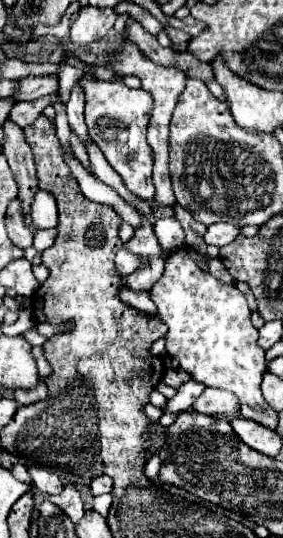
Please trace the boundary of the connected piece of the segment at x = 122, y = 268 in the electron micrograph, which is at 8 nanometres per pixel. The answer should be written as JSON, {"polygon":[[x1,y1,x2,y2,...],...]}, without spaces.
{"polygon":[[120,249,116,253,116,269,118,269,118,273,122,273,122,277,134,273,142,265,142,261,144,261,142,255,134,255,128,249]]}

